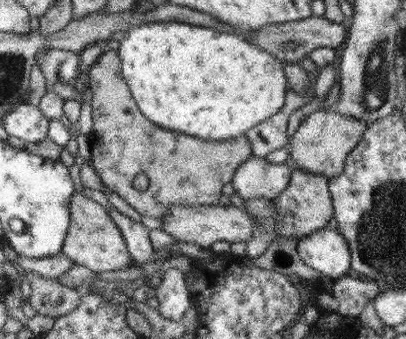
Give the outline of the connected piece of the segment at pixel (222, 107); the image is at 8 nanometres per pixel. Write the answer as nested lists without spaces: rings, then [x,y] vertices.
[[[145,23],[127,31],[117,50],[121,73],[141,113],[159,127],[207,141],[244,135],[285,105],[288,81],[281,60],[238,35],[186,23]]]

